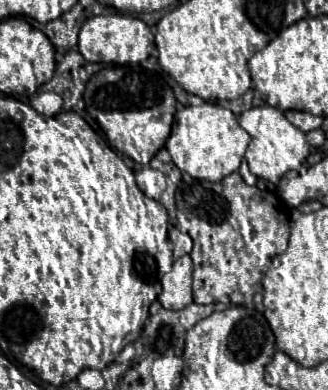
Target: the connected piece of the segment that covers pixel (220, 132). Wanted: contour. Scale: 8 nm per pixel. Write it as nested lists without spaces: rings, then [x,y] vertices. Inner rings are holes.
[[[203,102],[201,106],[179,108],[165,148],[181,172],[187,172],[197,180],[221,182],[225,176],[237,172],[249,142],[251,136],[237,124],[237,116],[229,108],[215,102]]]

